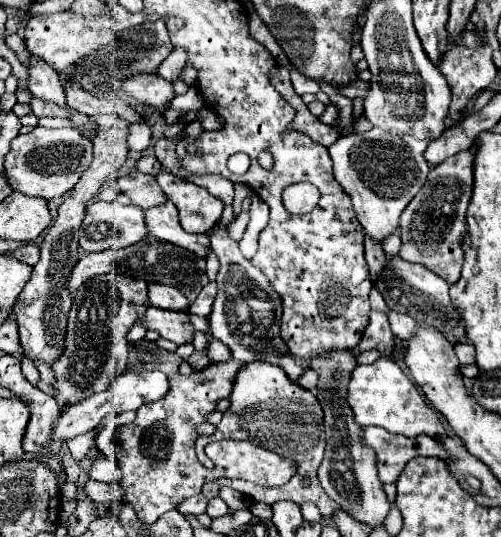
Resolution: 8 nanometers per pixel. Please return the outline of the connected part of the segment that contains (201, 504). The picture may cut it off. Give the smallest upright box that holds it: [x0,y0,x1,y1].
[177,495,208,515]

